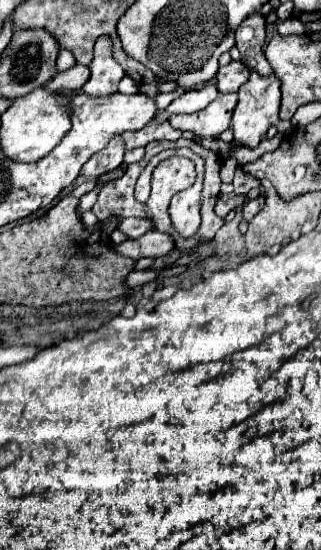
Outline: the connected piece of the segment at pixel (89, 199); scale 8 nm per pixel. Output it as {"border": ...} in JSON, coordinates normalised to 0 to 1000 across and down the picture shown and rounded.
{"border":[[[302,331],[299,342],[293,345],[280,347],[277,351],[259,355],[249,362],[240,385],[249,393],[268,384],[280,382],[287,375],[302,365],[305,349],[312,347],[312,342],[327,335],[327,331]]]}

